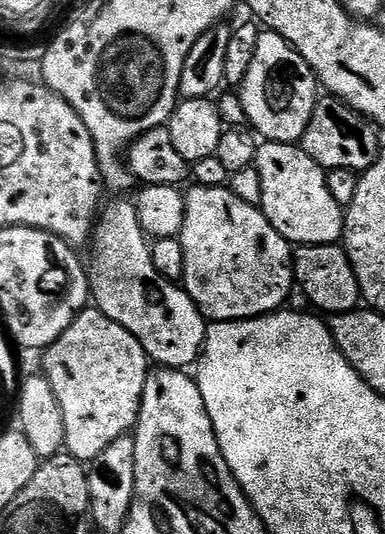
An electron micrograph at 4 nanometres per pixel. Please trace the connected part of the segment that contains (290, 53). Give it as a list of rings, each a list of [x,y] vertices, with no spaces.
[[[261,31],[257,38],[253,61],[246,70],[245,78],[238,87],[238,95],[246,110],[246,118],[251,127],[256,127],[264,135],[263,139],[278,144],[294,144],[304,139],[304,131],[316,109],[318,81],[312,67],[280,37],[277,32]]]

